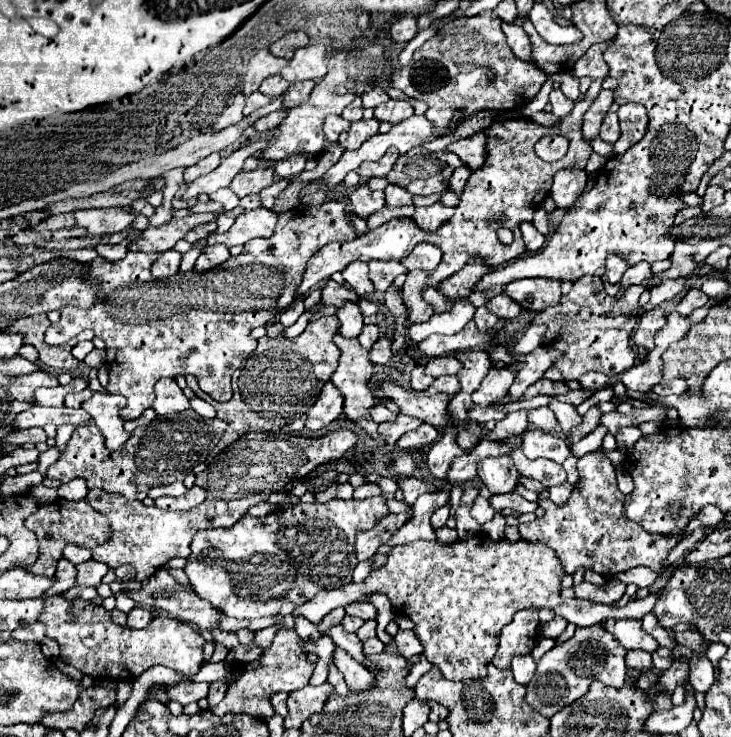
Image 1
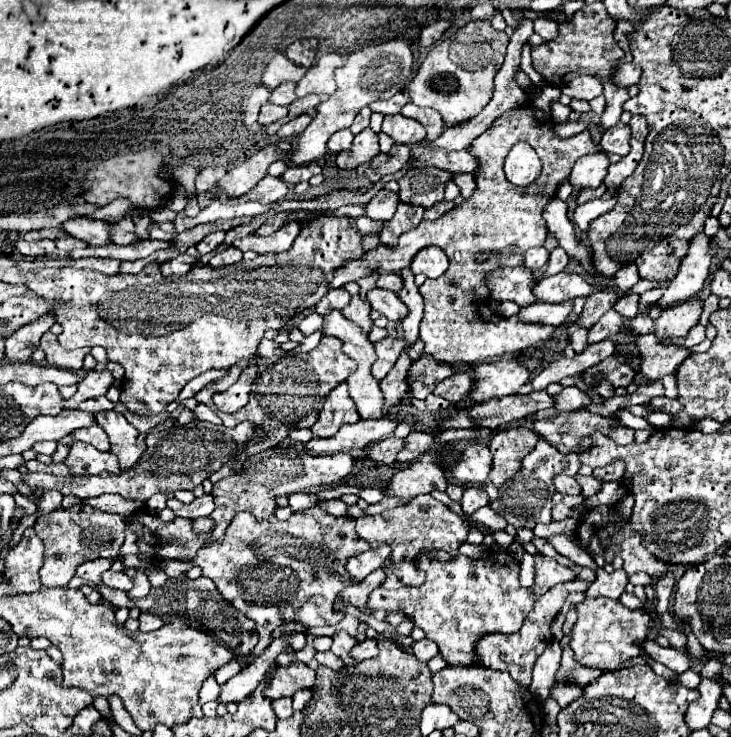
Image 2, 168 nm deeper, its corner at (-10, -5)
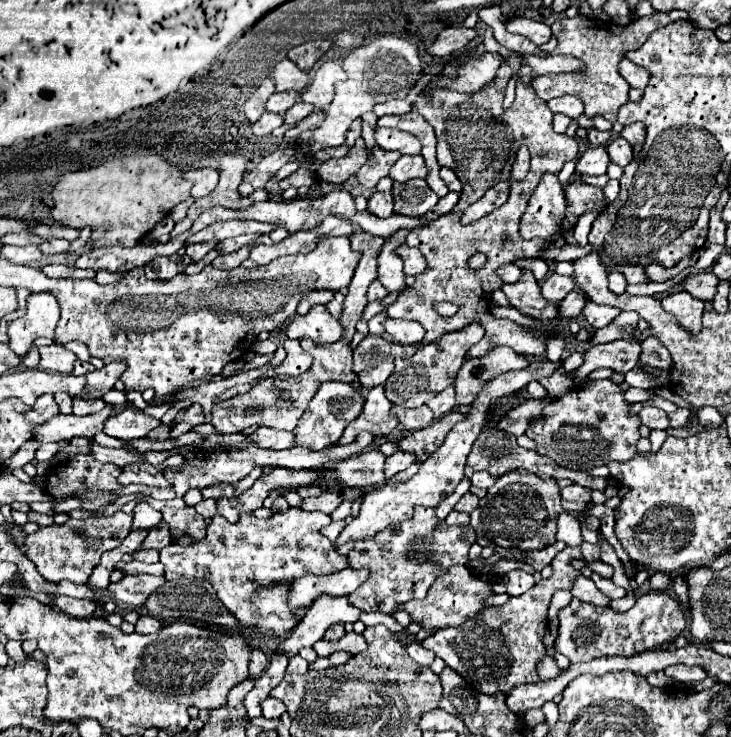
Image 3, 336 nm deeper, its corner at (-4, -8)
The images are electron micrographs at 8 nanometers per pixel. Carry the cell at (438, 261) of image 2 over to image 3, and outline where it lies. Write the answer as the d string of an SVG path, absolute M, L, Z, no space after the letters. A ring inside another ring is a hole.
M400 245L396 249L396 253L404 259L404 273L406 275L418 275L426 269L426 259L418 249L408 247L408 245Z

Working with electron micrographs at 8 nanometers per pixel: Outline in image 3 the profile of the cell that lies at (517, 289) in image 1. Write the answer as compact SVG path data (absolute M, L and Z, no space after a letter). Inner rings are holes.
M552 273L544 279L542 283L542 295L544 299L548 301L554 301L554 303L560 303L572 289L574 289L574 279L572 277L562 277L558 273Z

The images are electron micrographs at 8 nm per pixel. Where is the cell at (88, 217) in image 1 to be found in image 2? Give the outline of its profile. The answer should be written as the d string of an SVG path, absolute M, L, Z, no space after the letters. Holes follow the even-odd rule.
M70 218L68 222L62 224L62 230L72 234L74 238L84 240L90 246L104 246L110 244L110 230L112 222L108 220L92 220L92 218Z

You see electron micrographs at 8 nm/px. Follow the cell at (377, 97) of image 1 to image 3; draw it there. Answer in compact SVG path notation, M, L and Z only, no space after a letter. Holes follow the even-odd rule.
M386 101L386 103L378 103L374 107L374 113L378 117L382 115L404 115L412 111L412 103L410 101Z

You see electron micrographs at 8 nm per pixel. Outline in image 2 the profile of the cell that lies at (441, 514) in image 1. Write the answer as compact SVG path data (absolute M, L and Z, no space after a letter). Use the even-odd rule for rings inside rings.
M422 494L416 496L414 500L410 500L404 506L398 508L390 508L386 512L374 514L374 516L366 516L362 510L358 510L354 506L356 516L356 532L360 538L368 540L372 546L374 544L392 544L392 562L394 566L390 566L386 570L386 580L384 580L384 588L400 588L400 586L420 586L424 582L424 574L416 570L414 566L414 558L422 552L422 550L446 550L452 556L458 554L458 546L466 540L468 534L468 524L454 514L446 504L434 500L430 494Z

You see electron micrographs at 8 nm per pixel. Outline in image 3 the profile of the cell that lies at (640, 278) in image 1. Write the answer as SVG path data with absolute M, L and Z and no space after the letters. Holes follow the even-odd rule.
M588 301L586 307L584 307L584 311L582 311L582 315L584 315L584 319L588 321L590 327L600 329L600 327L606 327L610 321L614 321L620 315L620 311L616 307L596 305L596 303Z

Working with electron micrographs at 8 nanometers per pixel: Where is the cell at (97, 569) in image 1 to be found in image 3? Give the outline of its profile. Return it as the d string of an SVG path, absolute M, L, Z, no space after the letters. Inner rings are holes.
M134 575L134 577L124 577L120 583L112 583L108 591L118 601L130 603L134 607L142 607L148 595L152 595L152 591L156 591L160 585L164 585L164 577Z

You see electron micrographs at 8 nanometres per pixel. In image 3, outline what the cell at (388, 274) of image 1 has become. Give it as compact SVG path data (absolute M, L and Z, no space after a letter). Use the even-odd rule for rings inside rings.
M376 279L370 283L368 287L368 301L378 301L378 299L384 299L388 295L388 291L384 289L384 285Z

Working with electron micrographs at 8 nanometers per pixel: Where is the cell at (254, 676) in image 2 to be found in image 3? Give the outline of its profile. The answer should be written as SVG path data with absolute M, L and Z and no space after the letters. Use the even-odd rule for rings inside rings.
M322 595L314 601L312 609L304 615L304 619L290 631L288 639L280 645L280 653L294 657L302 647L312 647L322 639L324 631L334 623L356 623L360 617L360 609L354 609L348 603L348 597L328 597Z

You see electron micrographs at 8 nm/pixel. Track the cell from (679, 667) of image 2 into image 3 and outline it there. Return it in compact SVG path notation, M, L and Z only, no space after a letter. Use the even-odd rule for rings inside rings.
M670 665L666 667L666 675L680 681L680 683L694 683L706 679L706 671L702 667L688 667L688 665Z

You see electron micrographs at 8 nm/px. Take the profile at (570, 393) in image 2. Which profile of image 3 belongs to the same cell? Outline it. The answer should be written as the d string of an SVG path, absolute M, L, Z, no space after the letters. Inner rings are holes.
M532 399L532 401L522 403L522 405L516 407L516 409L510 409L510 411L504 415L504 419L498 421L498 429L506 431L506 433L512 433L512 435L516 435L516 437L522 435L524 429L526 429L526 425L528 425L528 419L530 419L530 417L536 417L538 413L542 413L540 409L542 409L546 403L550 403L550 399L546 399L546 401Z

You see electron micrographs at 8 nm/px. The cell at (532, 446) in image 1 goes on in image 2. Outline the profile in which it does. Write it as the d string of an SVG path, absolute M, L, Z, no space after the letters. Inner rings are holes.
M544 438L538 440L536 448L522 460L522 472L518 472L514 476L514 480L506 482L502 488L500 488L500 496L498 500L490 502L490 506L500 512L508 524L516 526L516 528L534 528L538 522L546 524L552 520L550 516L550 508L552 508L552 494L556 492L554 490L554 484L552 484L552 476L556 474L568 474L568 476L574 476L580 468L580 460L576 454L564 454L564 452L558 452L552 444L546 444Z

